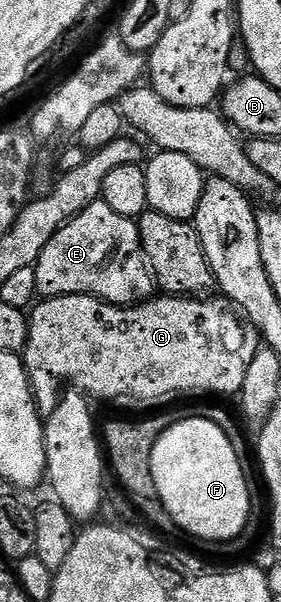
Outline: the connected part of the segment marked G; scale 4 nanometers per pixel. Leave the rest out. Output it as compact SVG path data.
M158 294L141 304L123 306L95 296L51 296L35 303L29 313L28 342L20 355L39 414L45 418L54 413L64 386L95 401L118 400L121 396L158 400L177 392L219 392L222 396L241 393L260 337L253 326L247 326L231 311L225 299L206 299L210 298Z

